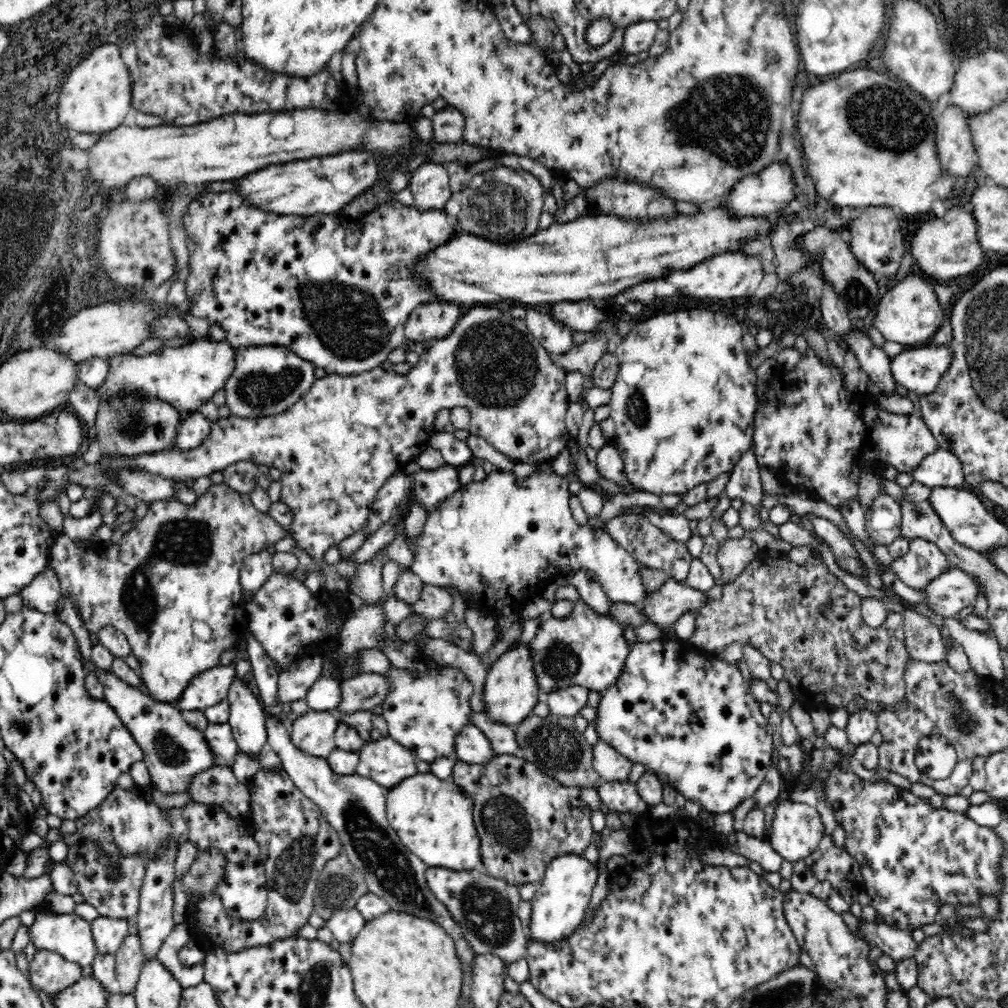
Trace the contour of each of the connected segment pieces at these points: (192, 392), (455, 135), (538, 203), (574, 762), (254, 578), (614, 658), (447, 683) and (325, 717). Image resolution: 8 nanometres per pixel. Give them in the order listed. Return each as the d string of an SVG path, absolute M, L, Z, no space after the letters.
M204 338L193 343L190 342L187 345L182 345L180 347L163 347L145 357L118 357L117 355L114 355L114 359L106 359L108 362L109 370L106 380L102 385L104 387L106 386L104 389L108 389L108 396L102 400L110 398L110 396L116 396L116 394L126 394L126 391L138 391L139 396L143 396L143 398L146 398L146 396L151 396L151 398L158 396L159 399L170 401L176 410L186 410L188 413L197 411L197 408L200 406L200 404L203 405L205 400L212 399L212 395L217 390L220 390L222 387L224 387L225 383L231 378L230 376L234 374L234 370L236 368L236 352L237 348L231 345L228 341L216 341L213 338Z
M450 105L437 110L432 118L433 142L436 145L458 144L463 141L465 121L462 114Z
M498 166L489 172L473 177L468 187L461 190L460 226L467 232L485 240L510 244L534 235L542 216L542 182L523 169L513 170Z
M531 713L522 723L515 726L514 740L518 745L517 754L542 772L568 788L597 787L599 776L592 766L593 745L584 740L574 726L574 720L558 714L544 718Z
M266 549L245 558L239 574L244 600L254 595L264 585L272 571L272 555Z
M582 600L575 604L568 617L558 619L550 614L540 617L538 630L527 645L537 682L537 699L547 702L548 694L574 685L601 693L610 683L615 683L630 652L622 638L622 630L623 625L613 617L594 613Z
M440 667L440 672L416 677L392 668L386 679L390 681L390 694L382 702L382 716L387 721L389 736L418 760L431 763L442 757L454 758L454 737L470 725L468 696L472 694L472 685L465 674L455 668Z
M312 709L289 724L294 745L308 754L325 759L337 747L334 736L338 726L333 711Z

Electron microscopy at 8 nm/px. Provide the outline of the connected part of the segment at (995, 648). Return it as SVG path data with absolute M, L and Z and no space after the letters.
M913 604L913 606L918 615L924 616L931 624L938 628L946 627L952 632L952 637L962 645L968 655L971 672L976 676L998 682L1003 679L1004 662L998 635L993 632L982 633L978 630L969 630L957 618L943 617L924 604Z

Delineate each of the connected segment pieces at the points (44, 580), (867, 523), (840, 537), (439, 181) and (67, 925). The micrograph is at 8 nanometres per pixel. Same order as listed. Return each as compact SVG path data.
M50 560L45 567L34 576L34 580L19 593L28 609L33 609L48 615L57 612L57 604L61 600L63 586L58 573L54 571Z
M876 493L871 498L871 503L863 509L864 532L867 540L871 542L871 546L888 546L894 539L897 539L900 534L900 514L901 505L895 502L893 497L886 493Z
M812 516L813 535L821 540L821 544L826 544L834 557L834 562L846 576L855 576L858 580L870 585L868 579L868 566L862 561L858 551L852 545L851 539L840 531L838 525L832 521Z
M426 163L410 174L409 189L414 197L413 206L419 212L443 212L452 198L448 172L442 165Z
M40 906L31 926L36 948L56 951L80 966L92 964L98 947L94 942L91 922L74 914L50 914Z

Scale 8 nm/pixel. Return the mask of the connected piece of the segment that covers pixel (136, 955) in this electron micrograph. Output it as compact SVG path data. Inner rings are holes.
M133 932L126 935L120 948L114 953L116 957L115 974L122 994L134 993L138 984L141 968L145 963L142 941L138 934Z

